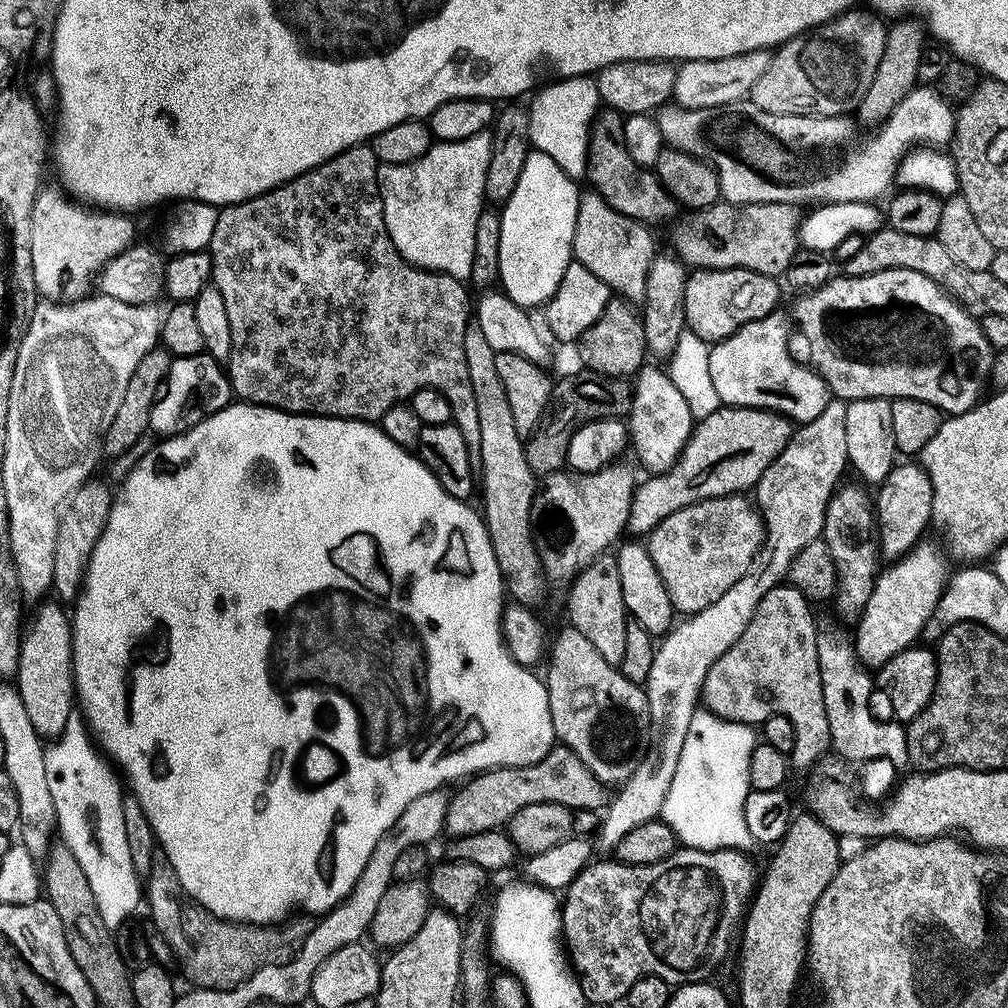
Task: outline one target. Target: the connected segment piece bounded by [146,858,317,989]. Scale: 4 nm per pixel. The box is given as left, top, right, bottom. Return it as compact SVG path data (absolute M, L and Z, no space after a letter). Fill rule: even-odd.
M159 859L148 868L146 904L152 907L152 912L158 919L164 920L157 924L156 930L166 938L177 963L180 962L185 976L193 987L233 989L256 972L271 957L270 952L276 948L279 959L291 957L302 948L307 935L314 930L317 919L310 914L295 915L281 926L244 925L215 916L187 895L178 882L176 871L168 865L167 859Z

